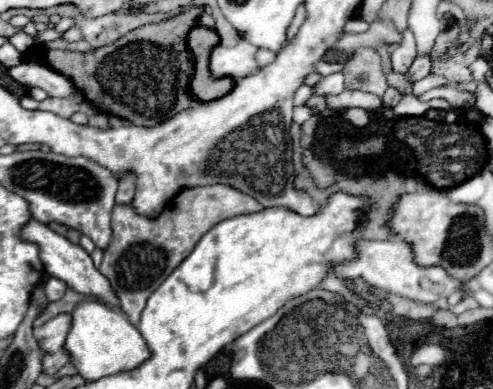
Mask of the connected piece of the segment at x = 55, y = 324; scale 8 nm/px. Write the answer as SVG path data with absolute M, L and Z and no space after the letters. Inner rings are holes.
M60 314L60 316L48 320L46 324L34 328L34 336L36 336L42 352L54 354L54 352L62 350L68 328L70 328L70 314Z

